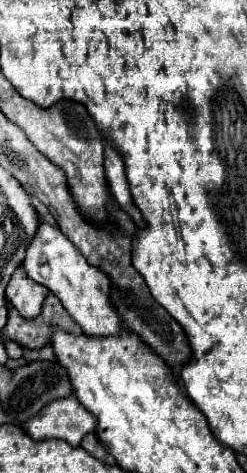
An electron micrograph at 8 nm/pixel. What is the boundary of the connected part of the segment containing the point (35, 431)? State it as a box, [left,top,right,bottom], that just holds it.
[22,395,96,447]

